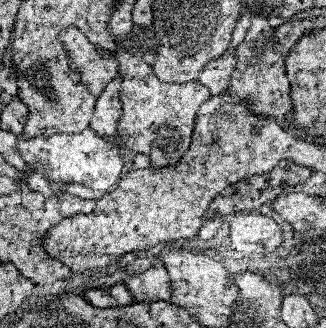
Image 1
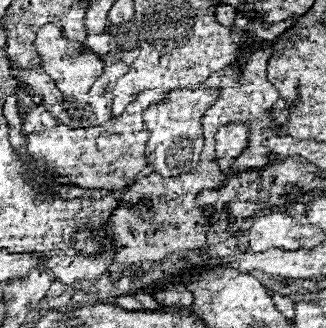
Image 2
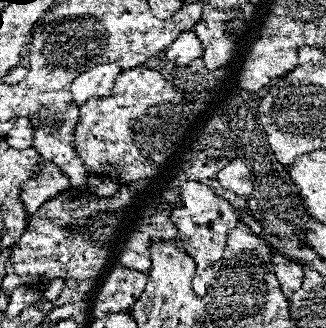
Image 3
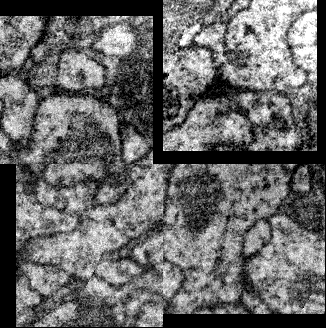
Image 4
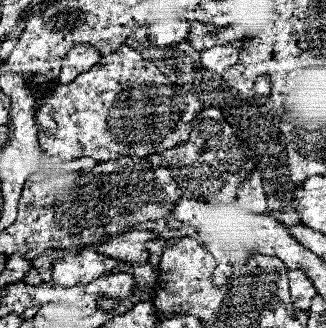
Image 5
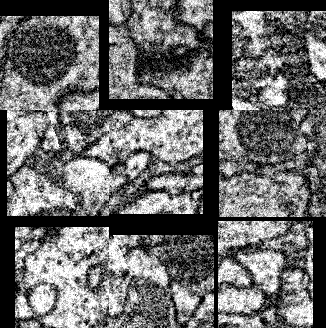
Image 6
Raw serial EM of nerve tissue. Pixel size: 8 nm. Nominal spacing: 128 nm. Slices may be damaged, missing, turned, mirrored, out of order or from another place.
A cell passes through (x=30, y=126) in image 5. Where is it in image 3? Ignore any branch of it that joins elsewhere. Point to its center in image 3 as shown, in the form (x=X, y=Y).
(x=50, y=183)

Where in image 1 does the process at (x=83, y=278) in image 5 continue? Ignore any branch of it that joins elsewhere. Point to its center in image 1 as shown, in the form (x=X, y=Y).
(x=153, y=286)

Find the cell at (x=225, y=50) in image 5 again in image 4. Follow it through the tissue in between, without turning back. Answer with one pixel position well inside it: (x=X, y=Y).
(x=299, y=274)

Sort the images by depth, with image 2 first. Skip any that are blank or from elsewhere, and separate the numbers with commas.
2, 1, 4, 6, 3, 5

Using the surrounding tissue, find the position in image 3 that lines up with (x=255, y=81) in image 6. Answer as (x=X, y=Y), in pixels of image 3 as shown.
(x=221, y=169)

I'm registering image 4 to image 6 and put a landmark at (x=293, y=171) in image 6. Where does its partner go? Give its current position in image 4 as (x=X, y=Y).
(x=177, y=133)

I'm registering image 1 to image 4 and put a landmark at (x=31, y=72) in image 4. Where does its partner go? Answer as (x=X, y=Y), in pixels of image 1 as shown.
(x=197, y=234)

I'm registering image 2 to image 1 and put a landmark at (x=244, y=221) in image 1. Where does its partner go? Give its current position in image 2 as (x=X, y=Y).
(x=259, y=220)

